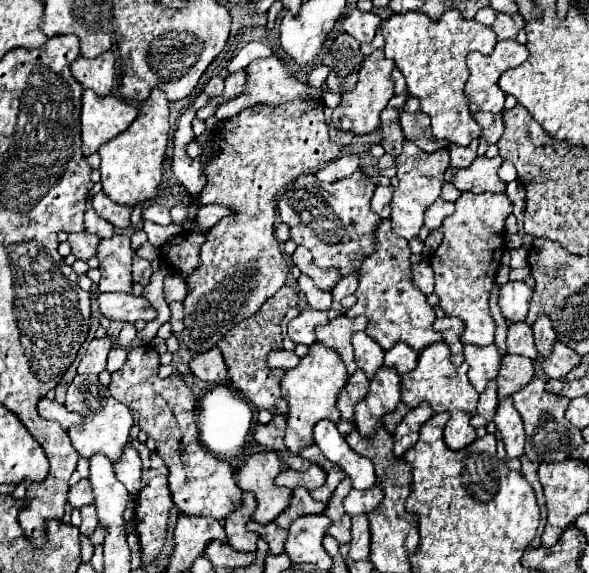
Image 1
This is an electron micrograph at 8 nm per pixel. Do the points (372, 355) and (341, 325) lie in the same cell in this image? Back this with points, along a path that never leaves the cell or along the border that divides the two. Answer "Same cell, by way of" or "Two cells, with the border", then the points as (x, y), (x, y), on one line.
Two cells, with the border (357, 368), (351, 339), (353, 338), (353, 335), (355, 333), (358, 333), (359, 331), (364, 331)

